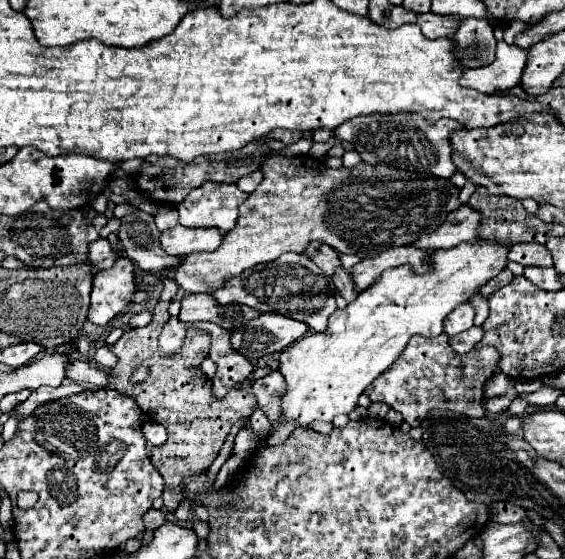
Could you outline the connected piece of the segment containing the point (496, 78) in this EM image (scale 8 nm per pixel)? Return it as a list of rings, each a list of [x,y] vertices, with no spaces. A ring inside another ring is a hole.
[[[498,42],[496,62],[492,62],[492,66],[466,70],[460,78],[460,86],[480,90],[480,92],[488,92],[488,94],[492,94],[494,88],[508,90],[512,86],[518,86],[520,74],[524,70],[526,54],[528,52],[520,50],[518,46]]]

